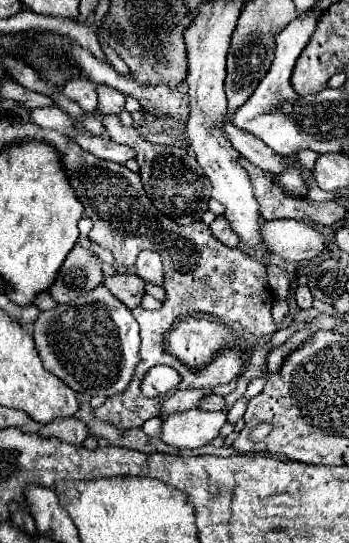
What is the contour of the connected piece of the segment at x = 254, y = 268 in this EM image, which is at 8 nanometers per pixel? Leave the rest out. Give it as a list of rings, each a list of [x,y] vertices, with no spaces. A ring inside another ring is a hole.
[[[26,124],[26,128],[34,132],[34,138],[42,138],[54,144],[56,150],[62,154],[70,182],[76,190],[76,198],[84,204],[84,216],[88,216],[94,222],[94,228],[90,230],[88,238],[92,238],[104,248],[110,248],[118,266],[126,266],[126,268],[134,266],[138,252],[146,248],[158,252],[164,262],[166,300],[162,302],[162,308],[150,312],[138,306],[132,310],[136,322],[140,324],[140,338],[142,338],[140,362],[134,370],[136,374],[130,386],[122,394],[106,398],[106,402],[94,410],[94,416],[100,420],[108,420],[116,428],[142,426],[146,420],[158,416],[160,404],[170,394],[146,398],[140,392],[140,380],[144,372],[148,372],[156,364],[168,364],[180,370],[184,378],[182,388],[200,388],[200,386],[214,388],[237,378],[242,366],[250,357],[252,346],[263,345],[278,330],[270,314],[274,296],[270,294],[268,288],[266,266],[250,258],[248,254],[244,254],[240,248],[222,246],[222,242],[218,242],[214,234],[210,234],[210,228],[202,220],[192,222],[188,226],[180,226],[174,220],[166,218],[164,214],[158,214],[150,198],[146,198],[140,176],[130,172],[124,164],[114,164],[96,158],[94,154],[82,150],[72,138],[58,134],[54,130],[44,130],[34,124]],[[184,316],[202,316],[224,324],[226,328],[232,330],[234,336],[232,348],[222,350],[212,364],[200,370],[192,370],[184,366],[180,360],[176,360],[172,354],[164,350],[164,336],[172,330],[172,324]]]

